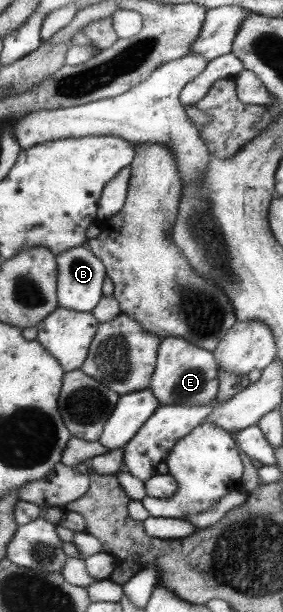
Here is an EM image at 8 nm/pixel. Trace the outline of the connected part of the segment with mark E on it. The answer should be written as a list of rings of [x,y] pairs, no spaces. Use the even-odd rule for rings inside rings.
[[[163,337],[157,349],[157,361],[149,389],[160,403],[166,405],[210,405],[216,395],[216,358],[212,352],[192,345],[181,337]]]

